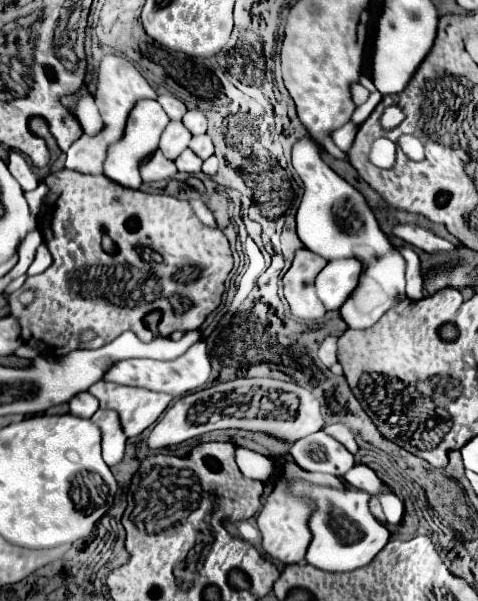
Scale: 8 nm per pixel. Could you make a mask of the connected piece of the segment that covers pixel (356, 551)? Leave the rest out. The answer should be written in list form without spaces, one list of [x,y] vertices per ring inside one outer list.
[[[357,464],[343,476],[343,480],[345,490],[313,488],[301,482],[293,484],[293,494],[311,494],[317,500],[317,512],[313,514],[313,520],[309,520],[309,528],[313,528],[313,544],[309,546],[305,560],[327,572],[351,572],[367,566],[391,538],[389,528],[379,522],[367,506],[371,498],[383,496],[383,482],[379,476],[369,466]]]

